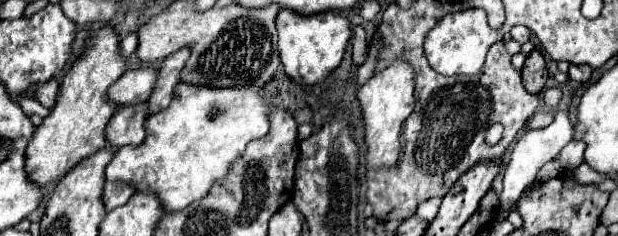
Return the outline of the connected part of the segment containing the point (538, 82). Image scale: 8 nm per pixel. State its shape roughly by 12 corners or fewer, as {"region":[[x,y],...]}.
{"region":[[532,50],[522,66],[522,82],[536,94],[548,80],[542,54]]}

